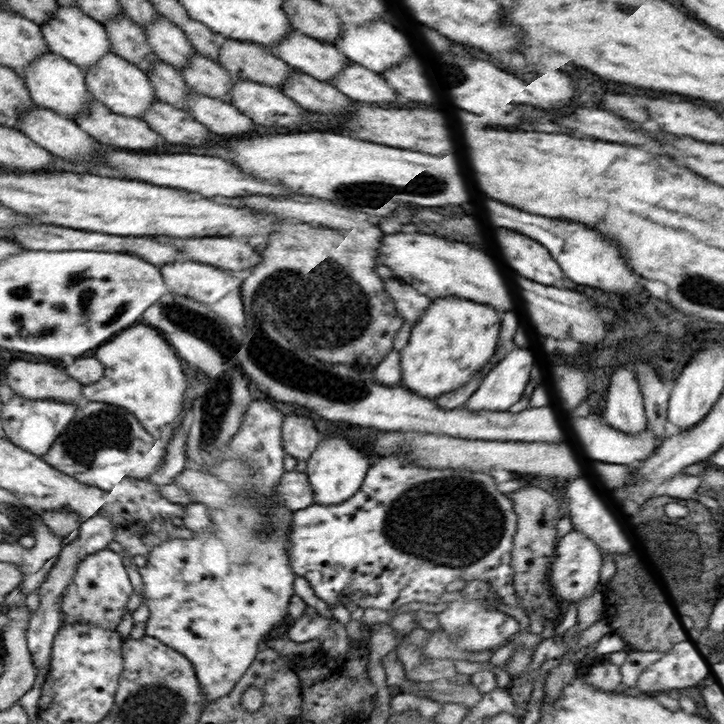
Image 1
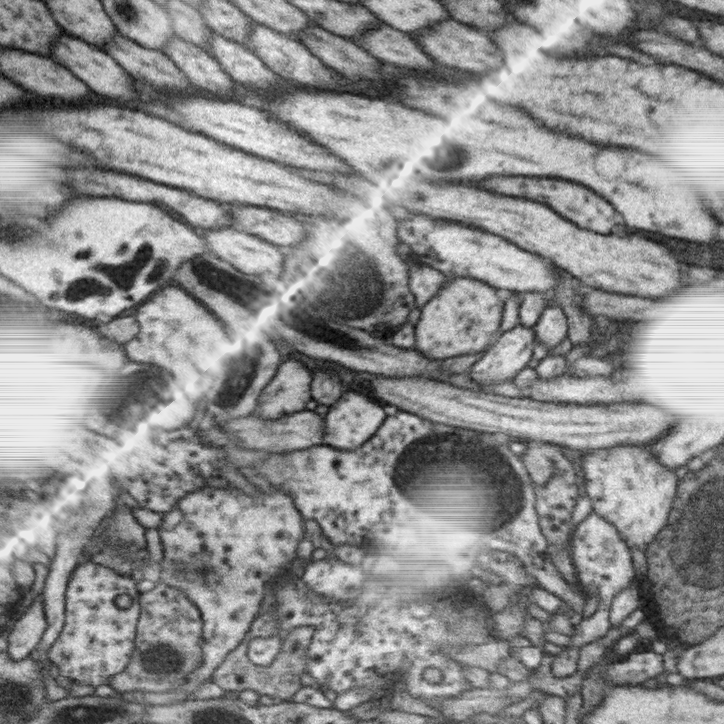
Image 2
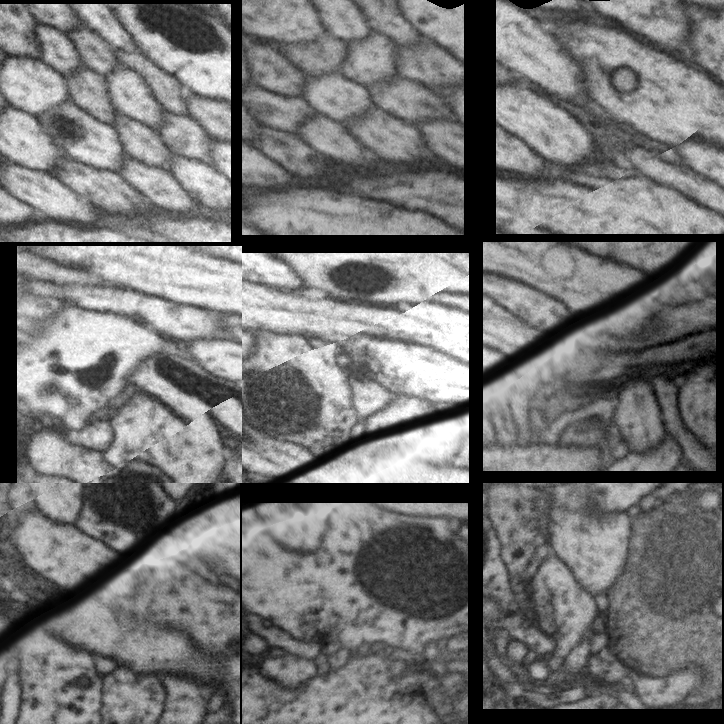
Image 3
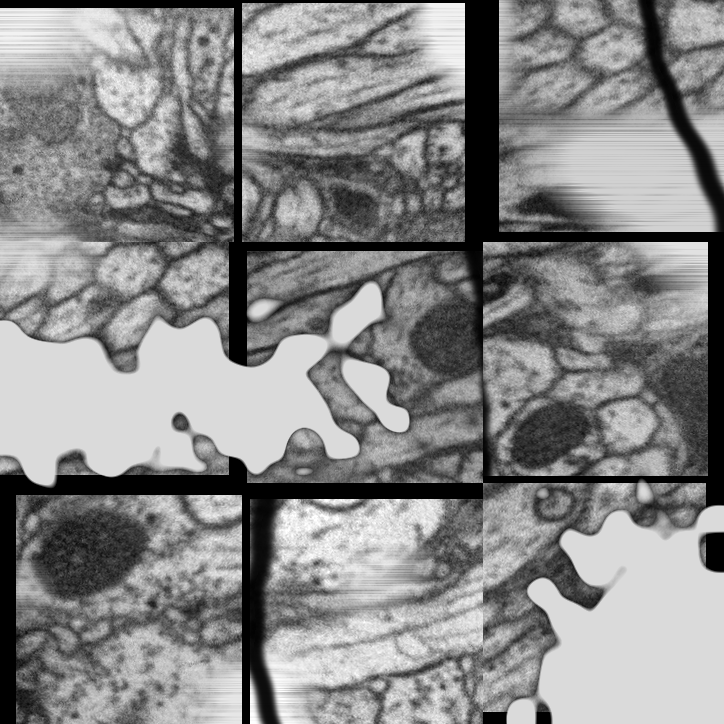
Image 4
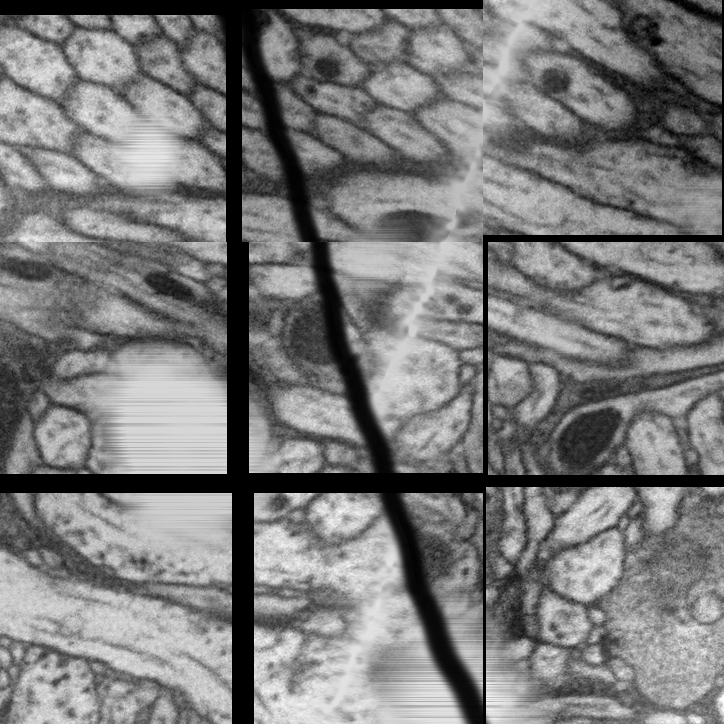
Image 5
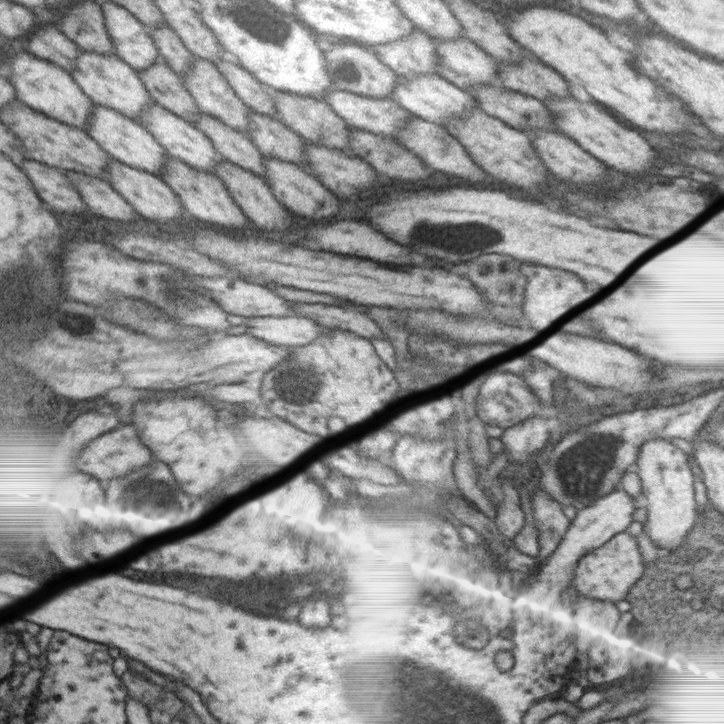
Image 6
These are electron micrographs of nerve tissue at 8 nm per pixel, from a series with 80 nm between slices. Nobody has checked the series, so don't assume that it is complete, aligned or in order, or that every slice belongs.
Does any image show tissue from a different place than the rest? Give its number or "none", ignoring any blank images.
none

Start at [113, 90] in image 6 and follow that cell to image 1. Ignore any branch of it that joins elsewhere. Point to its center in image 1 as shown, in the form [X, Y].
[72, 35]

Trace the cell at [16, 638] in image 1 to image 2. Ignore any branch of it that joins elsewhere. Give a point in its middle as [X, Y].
[30, 628]

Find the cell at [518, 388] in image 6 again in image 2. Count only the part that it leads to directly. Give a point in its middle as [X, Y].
[551, 328]

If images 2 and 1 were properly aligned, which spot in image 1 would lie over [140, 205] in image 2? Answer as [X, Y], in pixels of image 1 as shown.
[109, 255]

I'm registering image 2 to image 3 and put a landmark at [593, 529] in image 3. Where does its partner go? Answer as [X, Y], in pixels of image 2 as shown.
[636, 494]

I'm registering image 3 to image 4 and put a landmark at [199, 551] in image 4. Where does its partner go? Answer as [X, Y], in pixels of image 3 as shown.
[316, 582]

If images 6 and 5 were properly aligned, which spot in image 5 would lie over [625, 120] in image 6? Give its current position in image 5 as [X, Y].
[623, 85]

